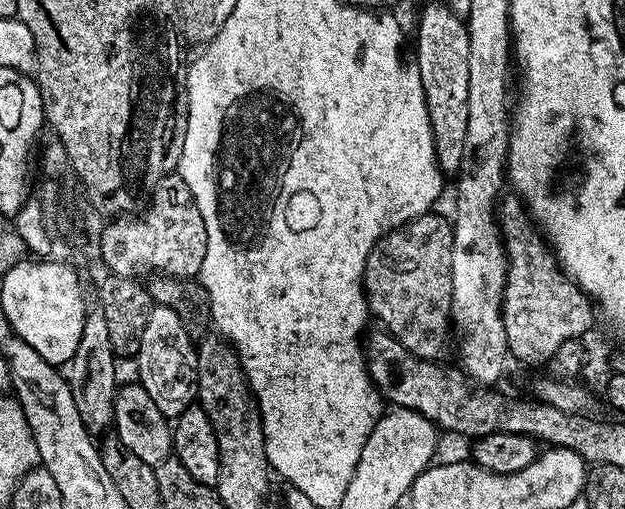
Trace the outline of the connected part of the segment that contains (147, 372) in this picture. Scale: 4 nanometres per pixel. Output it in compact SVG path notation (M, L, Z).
M152 306L149 321L145 321L145 333L141 333L141 349L137 356L139 362L138 382L153 397L153 405L161 409L168 420L179 418L186 407L197 399L197 369L195 368L196 344L191 343L188 324L173 309Z

